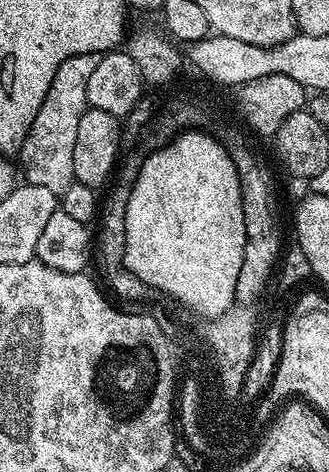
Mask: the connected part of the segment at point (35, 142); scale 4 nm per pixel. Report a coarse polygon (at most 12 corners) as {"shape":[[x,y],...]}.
{"shape":[[101,54],[58,67],[18,160],[29,185],[74,180],[86,79]]}

